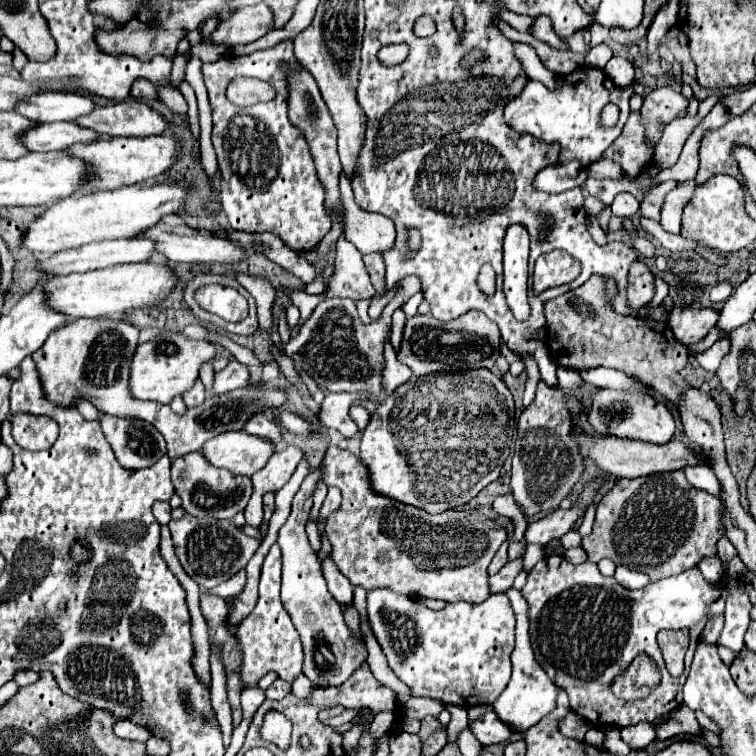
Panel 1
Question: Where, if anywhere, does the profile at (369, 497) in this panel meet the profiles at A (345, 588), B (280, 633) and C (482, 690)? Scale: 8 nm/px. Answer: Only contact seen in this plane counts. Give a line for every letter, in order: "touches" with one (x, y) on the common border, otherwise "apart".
A: touches (339, 570)
B: apart
C: touches (469, 601)

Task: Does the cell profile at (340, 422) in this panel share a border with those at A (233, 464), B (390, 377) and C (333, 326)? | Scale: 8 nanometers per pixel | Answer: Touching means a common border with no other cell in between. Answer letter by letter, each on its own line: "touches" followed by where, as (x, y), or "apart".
A: apart
B: apart
C: touches (349, 392)

